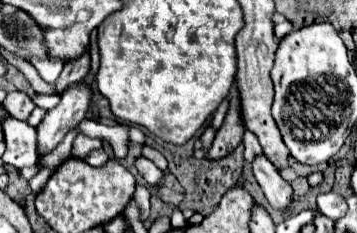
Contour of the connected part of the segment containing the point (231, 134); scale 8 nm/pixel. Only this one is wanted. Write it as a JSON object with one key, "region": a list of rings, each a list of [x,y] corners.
{"region":[[[234,93],[230,97],[230,107],[228,107],[226,119],[224,119],[220,131],[216,133],[216,139],[208,151],[208,157],[210,159],[226,157],[242,141],[244,131],[246,131],[246,127],[242,125],[242,109],[240,109],[240,101],[238,101],[238,93]]]}

